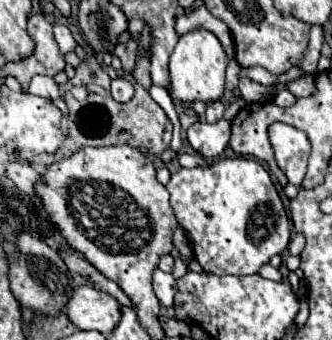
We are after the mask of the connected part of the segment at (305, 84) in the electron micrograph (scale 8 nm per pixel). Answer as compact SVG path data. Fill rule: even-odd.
M306 75L306 77L298 79L298 81L288 83L288 89L290 89L296 97L314 95L314 91L316 91L316 79L314 79L314 75Z

